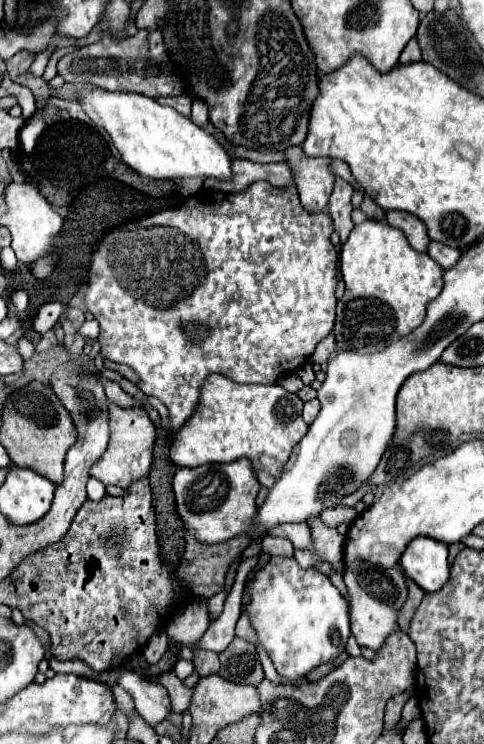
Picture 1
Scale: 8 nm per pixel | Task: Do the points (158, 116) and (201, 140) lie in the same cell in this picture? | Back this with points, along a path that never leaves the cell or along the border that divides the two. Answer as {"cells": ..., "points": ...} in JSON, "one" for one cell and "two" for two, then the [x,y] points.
{"cells":"one","points":[[176,129],[195,142]]}

